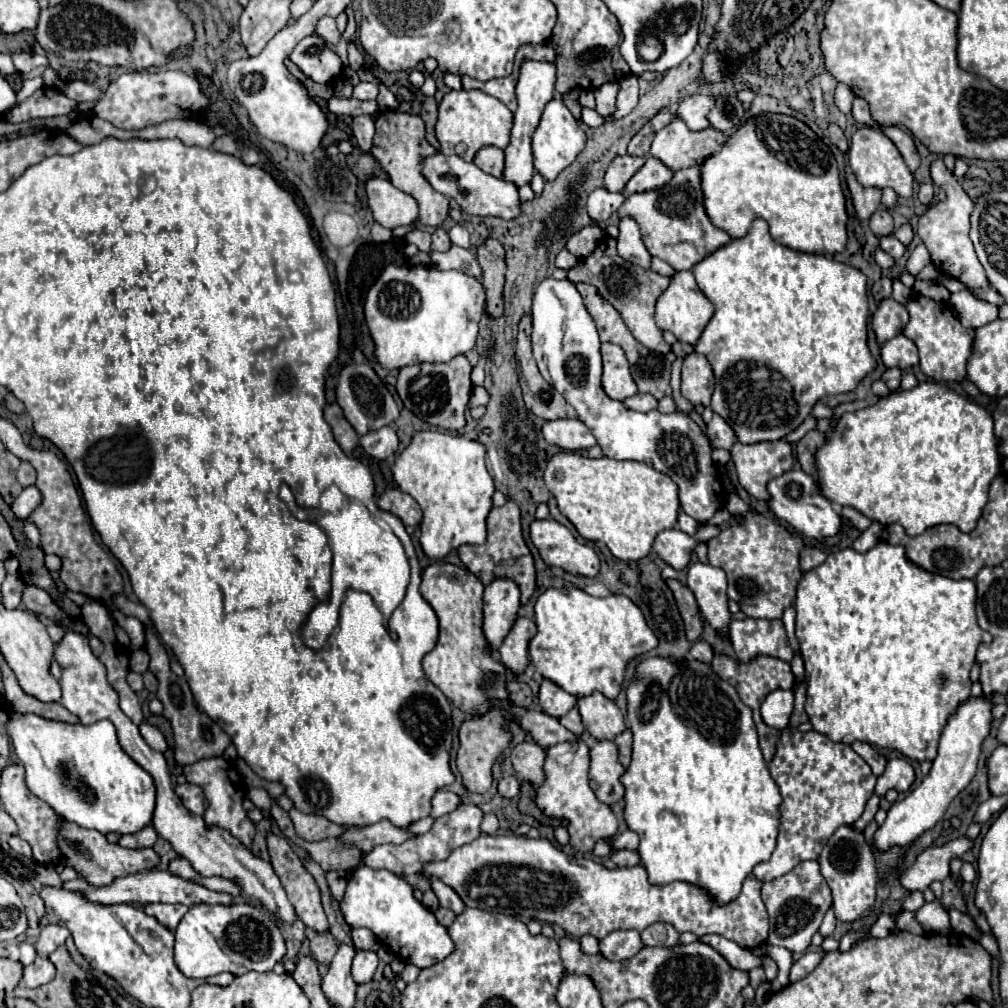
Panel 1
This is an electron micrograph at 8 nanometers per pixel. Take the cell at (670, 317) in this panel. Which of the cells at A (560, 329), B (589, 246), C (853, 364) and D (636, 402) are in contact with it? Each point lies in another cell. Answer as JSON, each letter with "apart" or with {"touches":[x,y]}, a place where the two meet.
{"A":"apart","B":"apart","C":{"touches":[707,299]},"D":"apart"}

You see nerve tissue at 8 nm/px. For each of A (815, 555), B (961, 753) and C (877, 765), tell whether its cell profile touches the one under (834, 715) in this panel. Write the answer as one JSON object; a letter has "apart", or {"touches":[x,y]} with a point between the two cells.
{"A":{"touches":[819,564]},"B":{"touches":[945,726]},"C":{"touches":[863,741]}}

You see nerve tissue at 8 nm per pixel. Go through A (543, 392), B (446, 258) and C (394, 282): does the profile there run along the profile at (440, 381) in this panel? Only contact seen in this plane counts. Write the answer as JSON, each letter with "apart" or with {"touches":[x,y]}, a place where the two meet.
{"A":"apart","B":"apart","C":{"touches":[429,362]}}

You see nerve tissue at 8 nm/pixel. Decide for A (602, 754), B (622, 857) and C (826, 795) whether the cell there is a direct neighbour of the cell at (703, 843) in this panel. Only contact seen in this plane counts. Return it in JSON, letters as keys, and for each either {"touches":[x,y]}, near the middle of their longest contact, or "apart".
{"A":{"touches":[623,785]},"B":{"touches":[639,857]},"C":{"touches":[777,816]}}

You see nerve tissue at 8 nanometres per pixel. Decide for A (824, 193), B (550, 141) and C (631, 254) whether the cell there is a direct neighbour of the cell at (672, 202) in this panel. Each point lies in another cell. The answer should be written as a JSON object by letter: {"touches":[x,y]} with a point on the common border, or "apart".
{"A":{"touches":[705,208]},"B":"apart","C":{"touches":[639,231]}}

